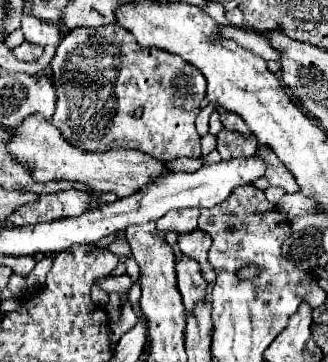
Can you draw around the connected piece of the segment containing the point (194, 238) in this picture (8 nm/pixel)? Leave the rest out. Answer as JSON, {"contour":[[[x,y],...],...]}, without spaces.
{"contour":[[[196,229],[192,233],[186,233],[186,235],[178,235],[178,247],[184,255],[190,255],[194,257],[196,261],[200,261],[200,267],[202,267],[202,277],[212,283],[214,281],[214,271],[212,267],[208,265],[208,249],[212,245],[212,239],[208,233]]]}

